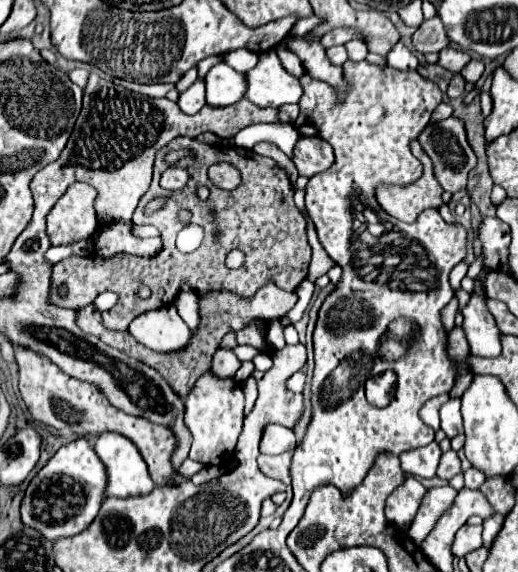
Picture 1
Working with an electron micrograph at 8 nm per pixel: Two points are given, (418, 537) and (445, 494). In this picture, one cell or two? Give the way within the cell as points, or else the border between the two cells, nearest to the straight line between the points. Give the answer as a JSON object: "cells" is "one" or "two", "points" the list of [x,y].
{"cells":"one","points":[[435,511]]}

